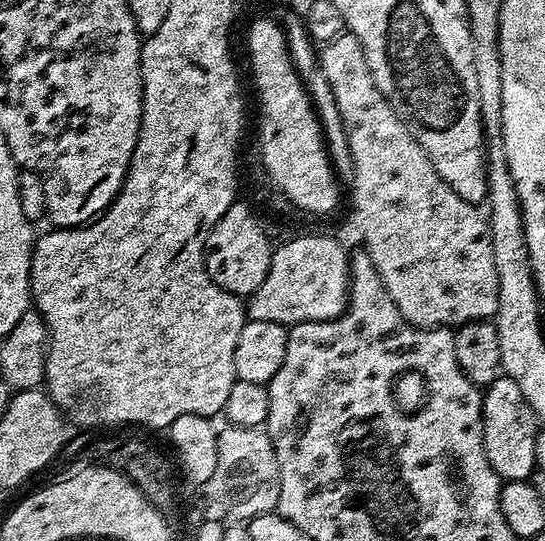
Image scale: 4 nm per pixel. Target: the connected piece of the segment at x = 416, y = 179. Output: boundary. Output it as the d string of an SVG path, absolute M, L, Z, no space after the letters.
M342 35L341 38L337 38L335 43L323 48L319 54L319 65L328 86L331 88L333 106L337 110L341 149L343 148L344 154L351 159L351 164L355 167L355 224L359 227L360 234L363 235L361 248L371 259L371 265L377 270L379 281L385 286L389 298L393 298L393 302L401 310L403 319L408 320L417 328L445 328L460 324L474 324L480 320L491 320L497 310L497 266L493 266L491 230L484 213L482 216L476 205L462 200L439 177L437 170L433 170L433 162L429 162L429 158L424 158L417 150L417 146L413 146L409 137L399 129L393 114L389 114L389 110L385 110L385 102L381 102L381 98L377 98L377 90L374 89L373 82L369 77L366 61L362 59L361 44L352 35Z

